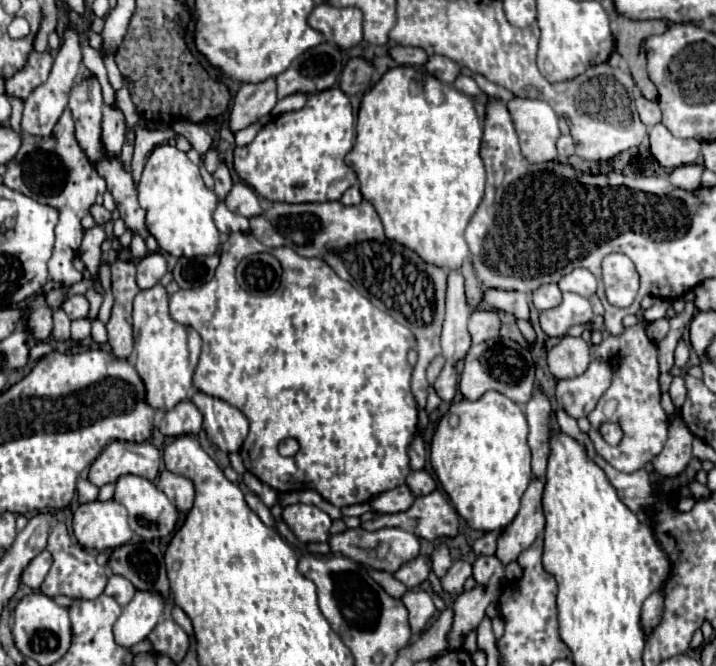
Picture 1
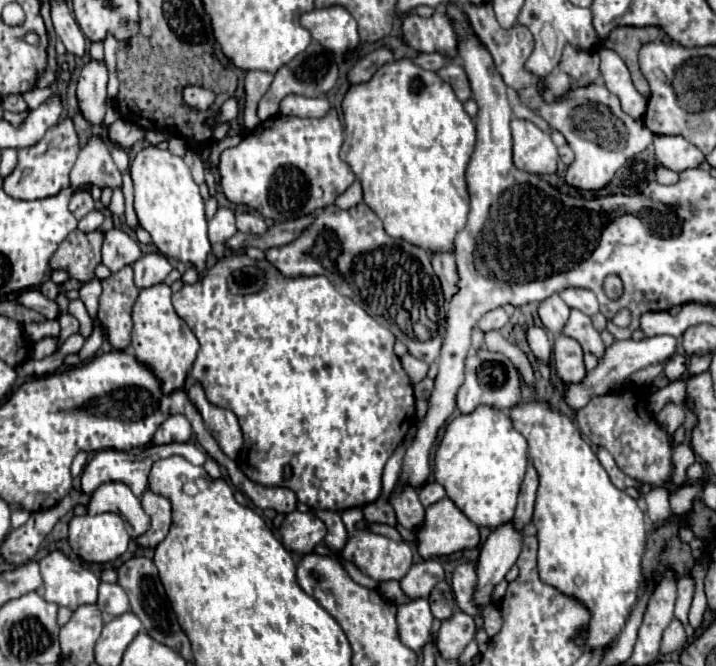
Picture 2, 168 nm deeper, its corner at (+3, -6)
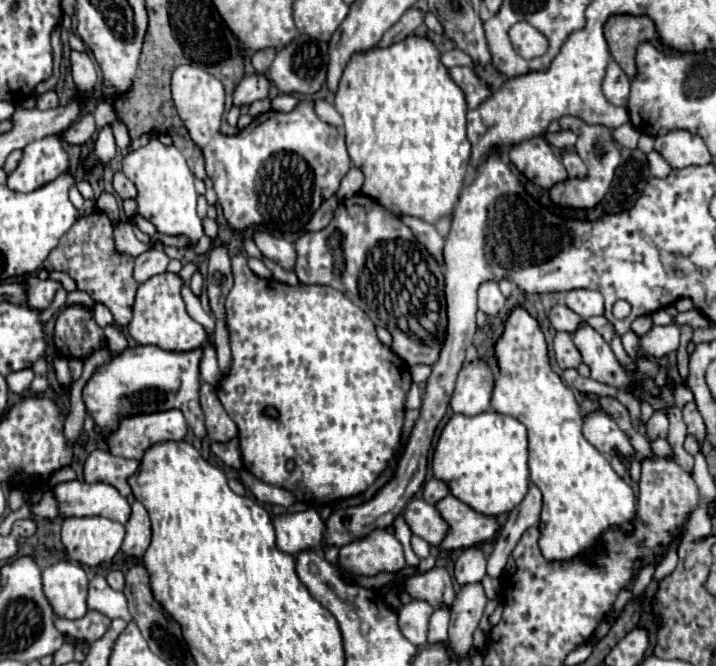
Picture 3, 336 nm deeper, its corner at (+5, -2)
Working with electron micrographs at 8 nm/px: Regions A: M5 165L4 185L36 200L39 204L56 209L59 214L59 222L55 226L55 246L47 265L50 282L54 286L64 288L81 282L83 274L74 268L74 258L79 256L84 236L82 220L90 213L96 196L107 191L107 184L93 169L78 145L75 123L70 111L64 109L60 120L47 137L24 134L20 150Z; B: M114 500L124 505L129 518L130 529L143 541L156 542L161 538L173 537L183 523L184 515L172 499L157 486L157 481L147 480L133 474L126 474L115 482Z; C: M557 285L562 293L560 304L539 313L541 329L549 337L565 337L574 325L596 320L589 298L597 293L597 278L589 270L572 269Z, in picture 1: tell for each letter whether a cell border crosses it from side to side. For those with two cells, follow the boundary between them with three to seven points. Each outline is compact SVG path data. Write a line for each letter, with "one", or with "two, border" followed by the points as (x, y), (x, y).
A: one
B: one
C: two, border (562, 293), (564, 291), (573, 291), (582, 294), (588, 299)

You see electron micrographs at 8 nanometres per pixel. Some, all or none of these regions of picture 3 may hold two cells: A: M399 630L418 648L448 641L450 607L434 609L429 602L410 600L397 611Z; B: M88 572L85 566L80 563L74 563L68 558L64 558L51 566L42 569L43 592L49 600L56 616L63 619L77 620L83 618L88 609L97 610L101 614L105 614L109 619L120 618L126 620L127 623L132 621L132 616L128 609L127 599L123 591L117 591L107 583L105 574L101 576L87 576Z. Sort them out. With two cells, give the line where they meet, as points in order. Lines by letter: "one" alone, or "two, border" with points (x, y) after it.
A: two, border (434, 609), (428, 620), (428, 644)
B: two, border (91, 576), (87, 586), (86, 606), (88, 608)

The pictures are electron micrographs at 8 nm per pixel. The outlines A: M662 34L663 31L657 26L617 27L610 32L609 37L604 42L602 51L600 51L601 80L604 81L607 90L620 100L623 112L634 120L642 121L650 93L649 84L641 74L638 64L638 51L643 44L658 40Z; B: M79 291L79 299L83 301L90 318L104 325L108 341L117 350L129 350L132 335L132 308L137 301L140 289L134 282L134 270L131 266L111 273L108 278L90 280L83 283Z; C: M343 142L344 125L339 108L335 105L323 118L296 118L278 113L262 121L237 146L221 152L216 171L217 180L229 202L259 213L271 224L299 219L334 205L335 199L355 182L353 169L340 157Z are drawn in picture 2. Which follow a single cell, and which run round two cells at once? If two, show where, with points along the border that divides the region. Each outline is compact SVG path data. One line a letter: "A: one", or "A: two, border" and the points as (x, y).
A: two, border (604, 47), (611, 49), (624, 62), (634, 87), (646, 99)
B: two, border (100, 279), (101, 291), (98, 296), (98, 306), (95, 315), (98, 319)
C: one

